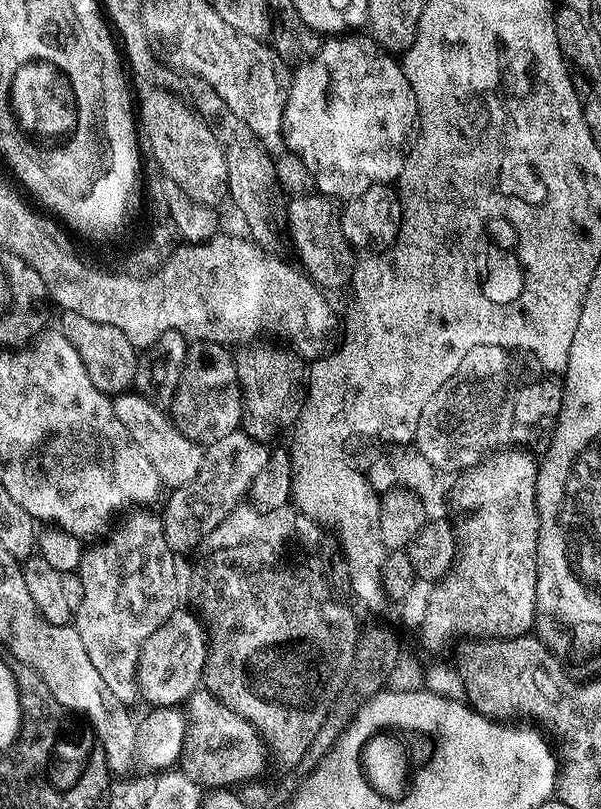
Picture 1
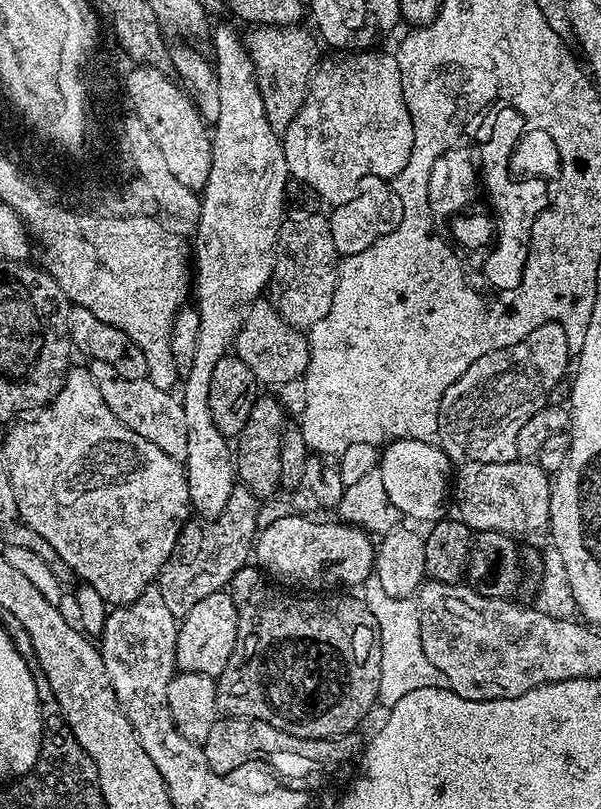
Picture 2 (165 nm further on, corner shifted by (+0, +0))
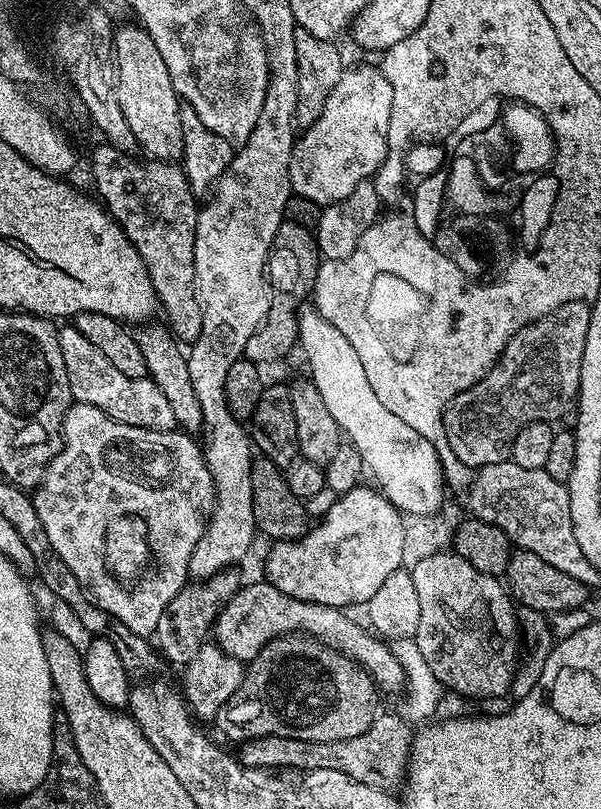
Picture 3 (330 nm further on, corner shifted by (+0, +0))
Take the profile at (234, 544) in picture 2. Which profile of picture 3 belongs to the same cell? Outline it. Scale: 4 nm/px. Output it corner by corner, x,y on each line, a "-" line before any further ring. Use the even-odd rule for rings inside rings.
225,569
209,580
190,582
181,588
171,602
161,607
160,615
154,620
154,640
158,645
159,655
177,666
188,664
190,658
194,658
194,654
198,654
198,650
203,648
209,639
216,616
223,610
224,604
241,586
242,579
240,580
236,570

